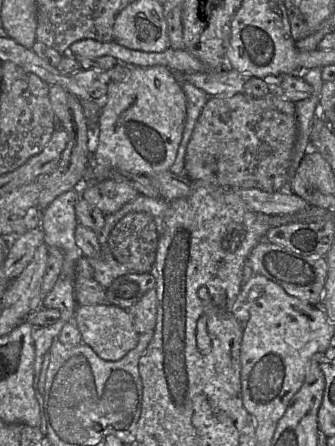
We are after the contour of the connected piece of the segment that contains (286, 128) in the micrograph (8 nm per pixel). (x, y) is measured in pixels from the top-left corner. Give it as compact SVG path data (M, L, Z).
M237 93L232 96L212 96L208 98L206 104L204 105L187 145L184 159L184 173L191 180L197 180L209 175L215 175L220 184L227 185L231 188L258 188L267 192L275 192L284 189L286 186L289 185L289 165L296 136L297 119L295 112L295 103L291 101L284 100L275 96L253 98L242 93Z

